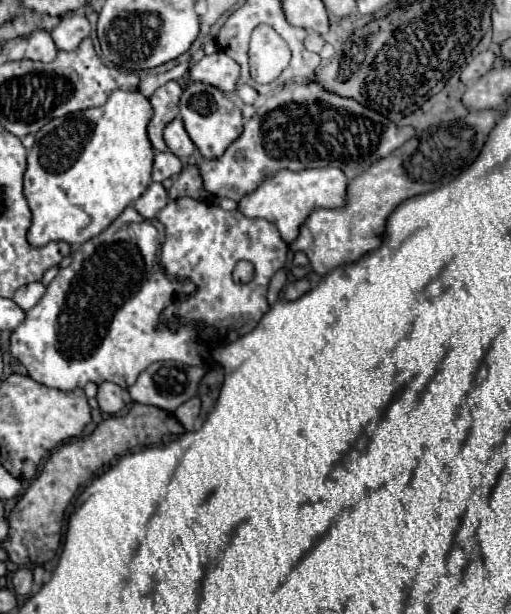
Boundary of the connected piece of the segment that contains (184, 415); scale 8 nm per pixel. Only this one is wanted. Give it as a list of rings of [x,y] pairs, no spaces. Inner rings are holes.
[[[192,399],[188,403],[184,403],[174,415],[176,419],[186,427],[186,431],[194,431],[194,421],[198,417],[198,409],[200,409],[200,399]]]

